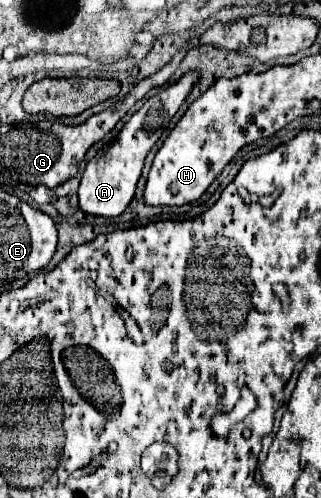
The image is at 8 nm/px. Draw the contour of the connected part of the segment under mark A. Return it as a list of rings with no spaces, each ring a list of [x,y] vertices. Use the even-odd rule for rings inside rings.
[[[189,70],[175,84],[161,88],[129,118],[129,122],[119,132],[117,140],[111,146],[97,152],[97,156],[87,164],[79,184],[79,206],[83,212],[111,218],[111,216],[119,216],[129,206],[129,202],[135,196],[137,182],[141,178],[145,156],[161,138],[165,126],[177,114],[177,110],[181,108],[181,104],[185,102],[185,98],[189,96],[189,92],[197,82],[199,82],[199,72]]]

